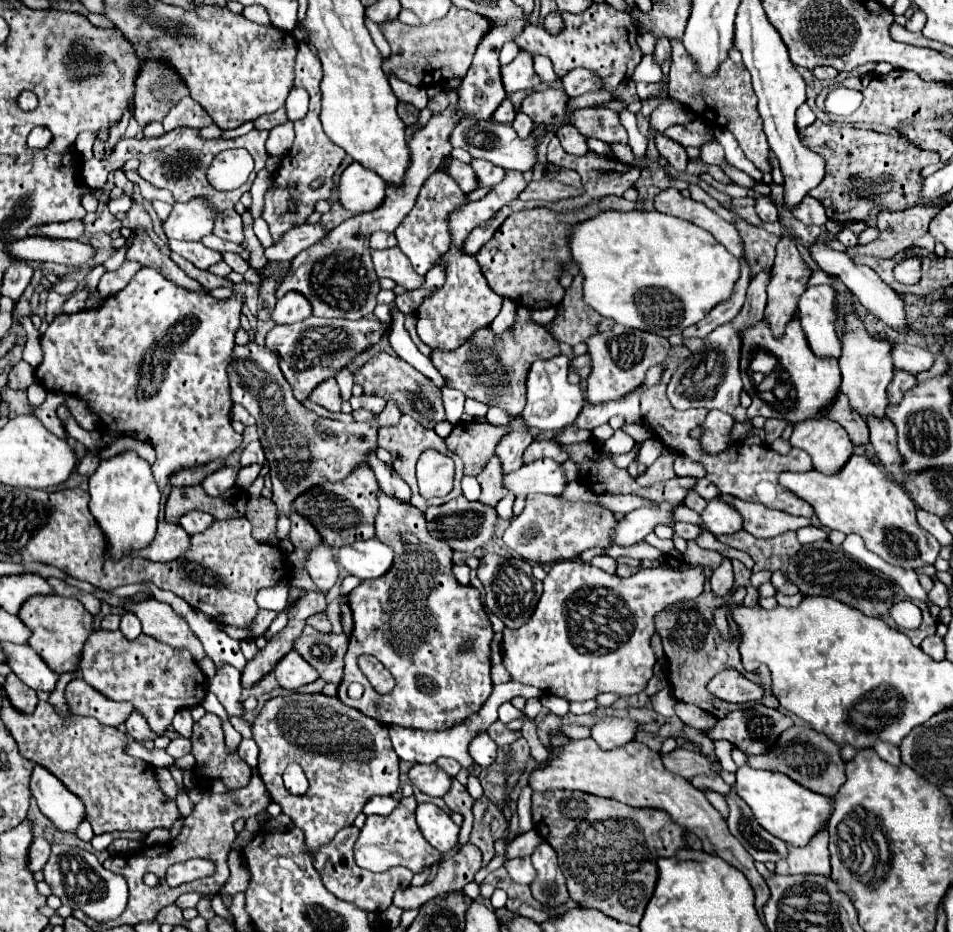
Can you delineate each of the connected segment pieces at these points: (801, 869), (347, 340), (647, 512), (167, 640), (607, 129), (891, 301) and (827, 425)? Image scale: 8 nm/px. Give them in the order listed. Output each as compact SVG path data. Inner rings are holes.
M828 830L816 834L816 838L804 846L790 846L790 854L786 860L776 864L776 874L792 876L792 874L820 874L830 876L830 852L828 852Z
M310 316L302 322L280 324L274 326L266 336L266 346L278 354L280 370L296 392L296 398L302 402L322 380L336 374L336 370L344 368L358 352L370 348L380 340L386 326L378 320L360 318L360 320L344 320L344 318L318 318Z
M656 504L652 508L638 508L628 512L622 520L616 522L616 528L610 534L610 540L616 546L630 546L644 540L656 524L672 524L672 504Z
M152 598L142 602L126 602L124 608L132 610L140 618L144 634L176 650L188 650L194 662L200 662L202 658L206 658L206 650L200 638L190 630L188 622L172 610L170 604L164 604Z
M580 108L566 114L568 122L578 128L586 138L598 138L602 142L628 142L626 130L618 120L618 114L606 108Z
M822 242L820 244L812 244L808 248L810 256L814 258L814 262L828 274L836 274L844 284L846 288L858 298L858 302L872 314L876 316L880 322L884 322L886 326L892 326L896 332L910 332L910 326L906 322L906 304L904 300L900 298L898 292L894 292L872 268L868 266L860 266L860 264L854 264L844 252L836 252L832 248L826 248Z
M806 418L796 422L790 444L810 454L816 470L834 474L852 456L854 444L846 430L828 418Z

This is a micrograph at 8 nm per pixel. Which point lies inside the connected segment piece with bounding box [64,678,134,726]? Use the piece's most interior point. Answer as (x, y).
(81, 699)

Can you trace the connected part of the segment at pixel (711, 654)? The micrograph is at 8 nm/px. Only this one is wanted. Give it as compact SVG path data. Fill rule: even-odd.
M710 584L704 586L704 594L700 594L696 600L686 600L680 604L674 604L670 610L658 612L656 632L662 636L664 654L668 658L668 682L672 684L672 692L676 700L686 704L696 704L698 708L710 712L716 718L724 718L728 712L738 710L740 704L730 704L724 700L718 700L708 692L708 682L712 676L722 672L724 668L738 668L742 674L746 674L740 652L734 642L722 640L722 636L716 632L712 616L716 608L716 596L710 590Z

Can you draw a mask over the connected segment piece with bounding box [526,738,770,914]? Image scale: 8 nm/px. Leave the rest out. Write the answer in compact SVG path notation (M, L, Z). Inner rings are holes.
M592 738L584 740L570 740L564 746L550 746L548 748L548 764L534 768L528 774L528 784L534 792L546 792L556 788L570 788L570 790L582 790L588 794L614 798L622 804L634 806L634 808L660 808L670 814L670 818L696 834L704 850L710 854L720 856L722 860L728 860L732 866L736 866L750 882L750 886L756 892L756 910L762 914L762 906L770 898L770 890L766 880L760 876L760 872L754 866L754 858L744 850L744 846L730 834L724 816L704 798L704 794L694 788L686 778L680 778L678 774L668 772L662 766L662 760L656 752L652 752L648 746L632 740L624 746L618 746L610 752L604 752L592 742Z

